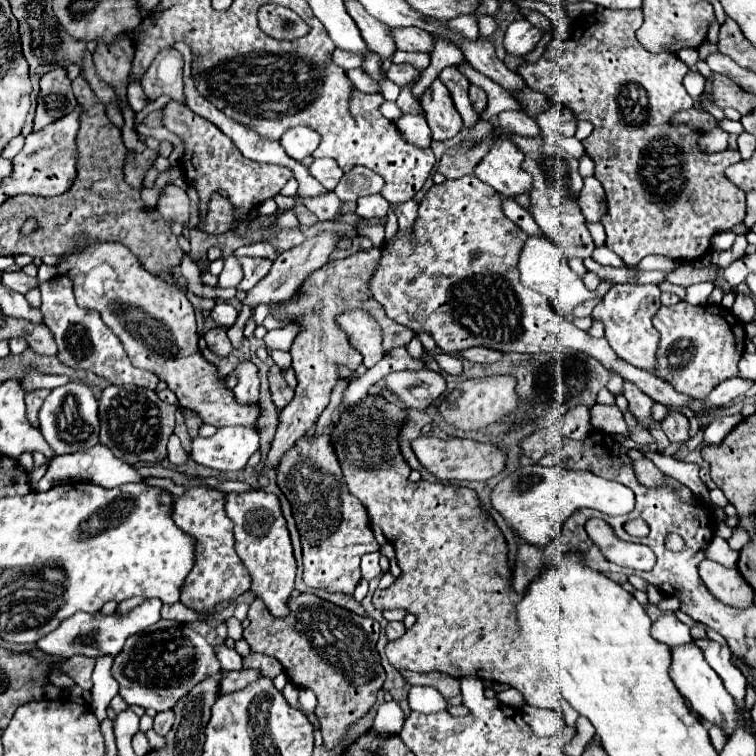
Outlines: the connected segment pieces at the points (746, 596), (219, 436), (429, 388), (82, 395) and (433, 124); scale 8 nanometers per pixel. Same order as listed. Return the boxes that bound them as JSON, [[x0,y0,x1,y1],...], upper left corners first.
[[699,561,753,607],[191,425,259,471],[385,369,447,411],[39,381,99,455],[421,79,463,141]]

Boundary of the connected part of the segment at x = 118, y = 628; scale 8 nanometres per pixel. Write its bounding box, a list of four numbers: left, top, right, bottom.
[37,598,162,659]

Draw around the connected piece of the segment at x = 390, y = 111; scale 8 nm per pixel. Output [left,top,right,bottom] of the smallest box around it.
[381,101,403,121]

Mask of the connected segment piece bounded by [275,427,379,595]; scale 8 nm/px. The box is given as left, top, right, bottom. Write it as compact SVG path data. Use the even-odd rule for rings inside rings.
M325 427L323 435L303 435L295 441L295 445L281 457L277 465L277 485L285 493L285 497L291 503L291 511L297 523L297 531L301 535L301 547L303 547L303 581L307 587L323 589L329 593L343 593L353 595L361 573L359 573L359 561L365 553L379 551L379 543L373 537L371 531L371 519L367 515L367 509L347 491L347 483L343 479L343 471L339 465L339 459L333 449L331 441L331 429Z

